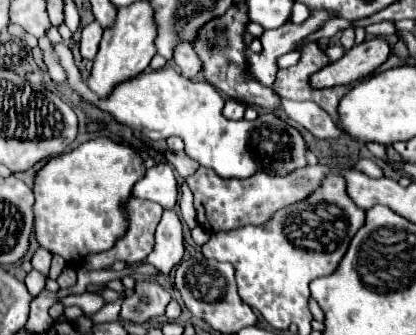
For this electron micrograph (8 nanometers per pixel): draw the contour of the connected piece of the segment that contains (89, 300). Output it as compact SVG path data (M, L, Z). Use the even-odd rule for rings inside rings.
M85 292L85 294L79 294L79 296L67 296L67 298L63 298L61 300L65 306L79 306L79 308L83 308L85 310L85 315L93 316L97 312L97 310L101 310L101 306L105 304L105 300L101 298L101 296L97 296L97 294L89 294L89 292Z

